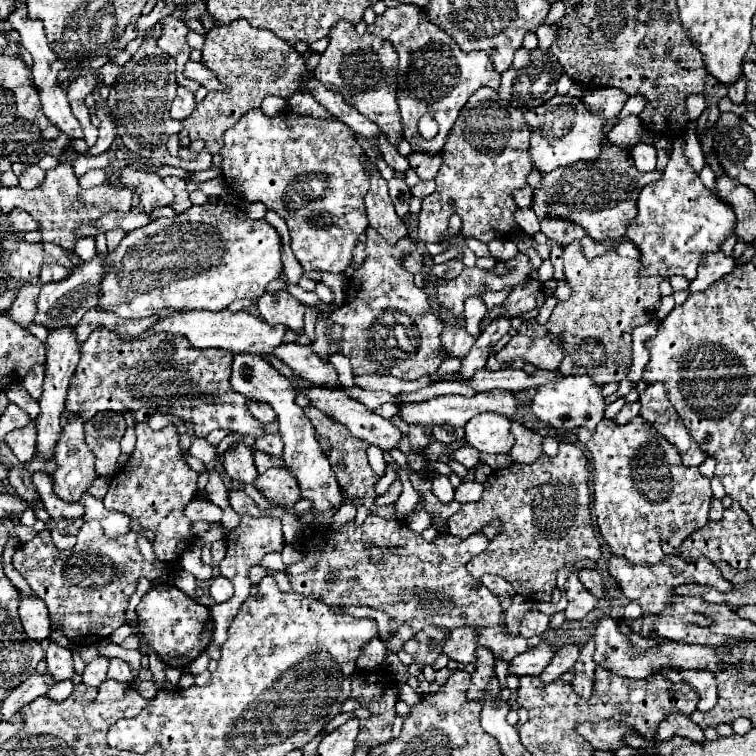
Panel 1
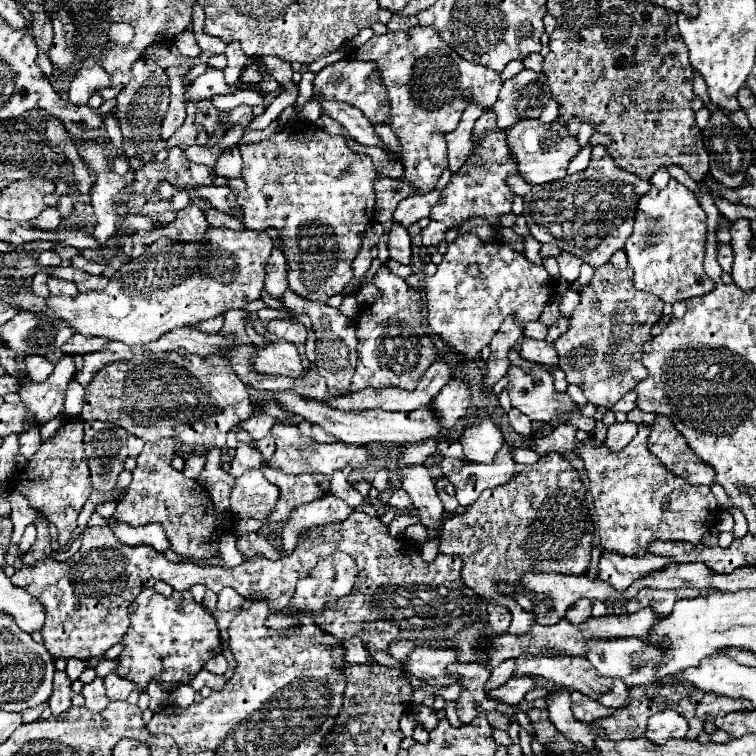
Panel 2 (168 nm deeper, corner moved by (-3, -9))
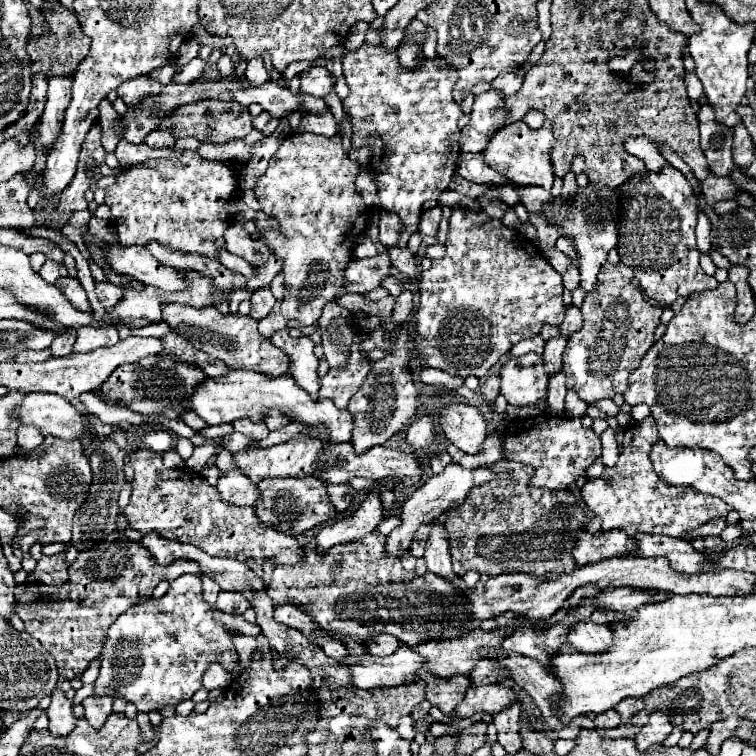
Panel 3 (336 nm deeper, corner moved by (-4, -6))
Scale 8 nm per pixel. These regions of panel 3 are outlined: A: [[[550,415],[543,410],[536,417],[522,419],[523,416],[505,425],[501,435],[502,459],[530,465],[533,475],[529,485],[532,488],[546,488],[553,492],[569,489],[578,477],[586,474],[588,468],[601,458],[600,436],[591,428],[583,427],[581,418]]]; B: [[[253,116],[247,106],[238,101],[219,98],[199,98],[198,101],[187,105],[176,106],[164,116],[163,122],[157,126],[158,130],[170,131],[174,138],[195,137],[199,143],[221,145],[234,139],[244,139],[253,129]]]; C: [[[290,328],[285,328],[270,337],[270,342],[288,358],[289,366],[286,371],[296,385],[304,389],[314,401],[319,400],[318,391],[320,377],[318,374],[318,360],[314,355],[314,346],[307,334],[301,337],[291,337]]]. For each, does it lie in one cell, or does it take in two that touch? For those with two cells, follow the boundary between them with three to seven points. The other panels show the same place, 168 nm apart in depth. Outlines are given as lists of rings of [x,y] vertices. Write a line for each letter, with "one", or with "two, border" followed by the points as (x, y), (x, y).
A: one
B: one
C: one

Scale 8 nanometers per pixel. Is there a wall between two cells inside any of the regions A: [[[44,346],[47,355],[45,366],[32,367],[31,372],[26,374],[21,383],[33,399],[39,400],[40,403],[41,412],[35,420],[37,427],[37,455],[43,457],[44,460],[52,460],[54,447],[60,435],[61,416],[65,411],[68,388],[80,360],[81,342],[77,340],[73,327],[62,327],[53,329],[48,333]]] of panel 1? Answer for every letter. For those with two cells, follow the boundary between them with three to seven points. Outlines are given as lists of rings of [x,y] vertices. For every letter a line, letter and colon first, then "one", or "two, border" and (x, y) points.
A: two, border (45, 366), (42, 383), (39, 400)

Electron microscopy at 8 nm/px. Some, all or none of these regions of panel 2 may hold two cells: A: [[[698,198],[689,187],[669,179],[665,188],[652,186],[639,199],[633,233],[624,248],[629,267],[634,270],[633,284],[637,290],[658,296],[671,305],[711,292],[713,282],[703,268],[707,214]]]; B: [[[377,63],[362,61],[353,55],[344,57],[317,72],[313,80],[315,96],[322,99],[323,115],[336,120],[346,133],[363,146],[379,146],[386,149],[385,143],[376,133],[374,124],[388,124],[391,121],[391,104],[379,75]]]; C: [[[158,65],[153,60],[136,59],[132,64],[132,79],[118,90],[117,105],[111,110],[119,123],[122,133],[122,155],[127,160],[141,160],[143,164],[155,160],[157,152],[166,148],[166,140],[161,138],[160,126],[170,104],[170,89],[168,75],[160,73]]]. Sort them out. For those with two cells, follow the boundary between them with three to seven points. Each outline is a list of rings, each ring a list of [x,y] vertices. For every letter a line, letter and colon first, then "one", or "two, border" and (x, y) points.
A: one
B: two, border (322, 99), (349, 103), (373, 125)
C: one

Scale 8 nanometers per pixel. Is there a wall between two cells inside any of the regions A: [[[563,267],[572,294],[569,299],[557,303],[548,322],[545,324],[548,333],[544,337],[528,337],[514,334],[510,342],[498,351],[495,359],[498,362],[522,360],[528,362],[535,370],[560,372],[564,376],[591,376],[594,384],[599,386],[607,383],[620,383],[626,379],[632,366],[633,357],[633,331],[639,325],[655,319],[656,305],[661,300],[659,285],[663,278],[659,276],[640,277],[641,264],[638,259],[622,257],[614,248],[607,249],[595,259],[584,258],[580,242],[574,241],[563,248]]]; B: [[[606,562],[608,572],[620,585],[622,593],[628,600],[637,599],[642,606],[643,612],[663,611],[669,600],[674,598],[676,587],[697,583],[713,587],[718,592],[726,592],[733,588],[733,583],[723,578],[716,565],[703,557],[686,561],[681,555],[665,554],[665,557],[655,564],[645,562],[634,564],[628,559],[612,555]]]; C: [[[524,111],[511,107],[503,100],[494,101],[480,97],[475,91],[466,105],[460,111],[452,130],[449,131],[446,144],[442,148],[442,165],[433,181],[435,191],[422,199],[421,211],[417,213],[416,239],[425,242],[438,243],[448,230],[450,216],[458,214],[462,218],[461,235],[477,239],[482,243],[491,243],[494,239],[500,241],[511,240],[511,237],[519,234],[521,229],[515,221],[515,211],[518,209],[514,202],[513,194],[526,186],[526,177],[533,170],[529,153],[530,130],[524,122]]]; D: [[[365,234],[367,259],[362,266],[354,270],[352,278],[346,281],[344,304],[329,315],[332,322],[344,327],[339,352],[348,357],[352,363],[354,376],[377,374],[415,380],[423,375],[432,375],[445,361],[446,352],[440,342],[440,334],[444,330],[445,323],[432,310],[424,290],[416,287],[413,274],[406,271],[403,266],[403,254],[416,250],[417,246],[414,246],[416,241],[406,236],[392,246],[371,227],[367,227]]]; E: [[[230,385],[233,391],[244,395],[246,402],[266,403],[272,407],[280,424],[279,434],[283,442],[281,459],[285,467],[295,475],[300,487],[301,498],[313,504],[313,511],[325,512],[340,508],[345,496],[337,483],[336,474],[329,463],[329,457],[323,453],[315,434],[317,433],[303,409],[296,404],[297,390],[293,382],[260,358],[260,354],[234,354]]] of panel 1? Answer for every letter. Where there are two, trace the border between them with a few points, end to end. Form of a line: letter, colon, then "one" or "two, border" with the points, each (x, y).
A: two, border (548, 333), (554, 333), (557, 336), (563, 352), (558, 371)
B: one
C: one
D: one
E: one

